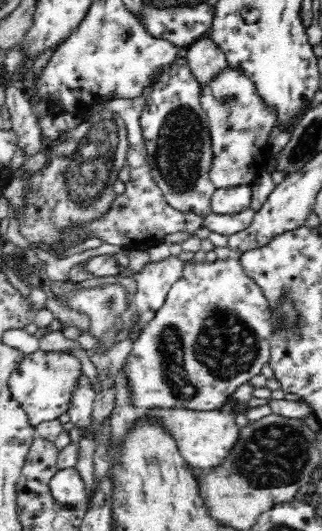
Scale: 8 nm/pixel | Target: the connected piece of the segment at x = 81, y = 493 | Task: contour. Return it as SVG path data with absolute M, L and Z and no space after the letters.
M76 468L60 469L51 478L50 486L59 503L76 507L86 499L84 483Z

